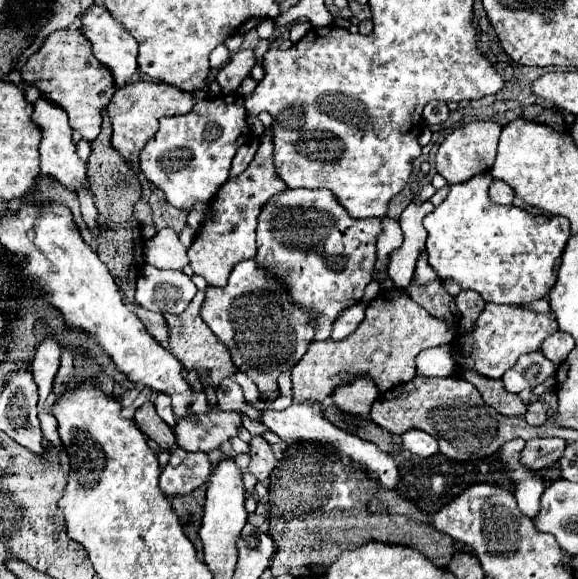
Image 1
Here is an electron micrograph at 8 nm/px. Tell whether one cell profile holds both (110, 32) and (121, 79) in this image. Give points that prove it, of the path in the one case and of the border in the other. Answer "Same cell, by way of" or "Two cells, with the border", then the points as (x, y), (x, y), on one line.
Same cell, by way of (119, 56)

